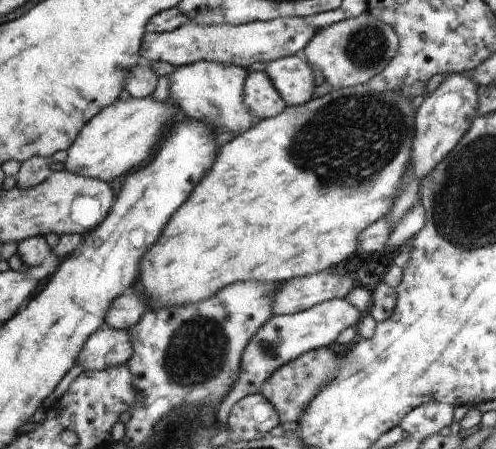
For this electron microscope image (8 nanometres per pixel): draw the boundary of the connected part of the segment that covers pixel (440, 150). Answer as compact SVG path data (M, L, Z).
M449 74L443 79L439 87L425 97L416 113L416 137L413 140L413 161L408 177L404 181L404 188L397 197L396 204L384 219L392 222L392 229L400 225L406 216L419 204L420 185L423 179L444 158L456 149L457 145L468 134L473 122L480 113L480 97L476 81L465 74Z

